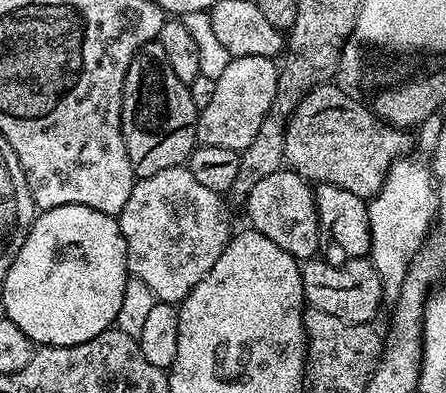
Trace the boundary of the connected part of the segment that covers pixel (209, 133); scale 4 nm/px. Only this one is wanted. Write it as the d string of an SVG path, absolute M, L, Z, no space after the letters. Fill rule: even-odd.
M267 56L232 57L229 68L215 79L209 104L199 112L199 123L195 125L198 145L233 148L241 152L253 144L253 136L257 136L257 128L261 128L261 120L265 120L277 96L280 67L275 63L274 57Z

